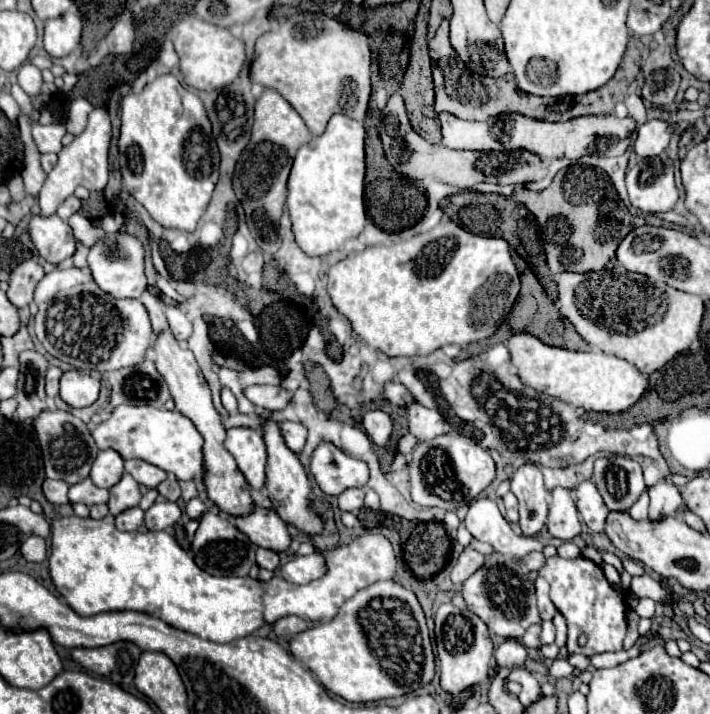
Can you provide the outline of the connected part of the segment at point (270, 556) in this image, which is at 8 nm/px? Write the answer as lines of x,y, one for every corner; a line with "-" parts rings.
258,547
258,549
256,549
256,563
258,563
260,567
264,567
264,569
274,571
274,569
278,569
278,565
280,565
280,555
278,555
276,551
272,551
272,549

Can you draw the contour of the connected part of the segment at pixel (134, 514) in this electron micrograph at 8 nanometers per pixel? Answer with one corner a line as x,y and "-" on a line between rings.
132,507
116,515
116,529
118,531
136,531
144,521
144,511
140,507

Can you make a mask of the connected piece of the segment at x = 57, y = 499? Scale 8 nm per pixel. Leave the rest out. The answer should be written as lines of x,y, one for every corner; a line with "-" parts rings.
46,479
42,489
44,489
44,495
50,503
56,503
56,505
62,505
62,503
68,503
68,483
66,481
54,481
54,479

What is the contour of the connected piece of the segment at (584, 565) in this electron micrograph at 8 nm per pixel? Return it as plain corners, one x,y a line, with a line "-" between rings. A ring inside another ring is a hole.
560,555
546,559
538,571
550,583
550,599
568,623
568,653
584,653
592,657
596,653
620,651
628,631
628,597
608,583
602,569
586,559
562,559
-
586,635
586,645
578,645
578,637

